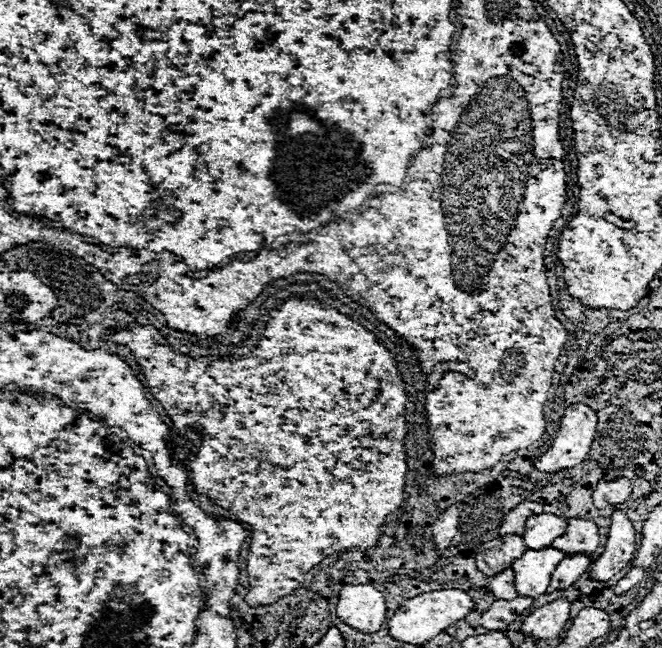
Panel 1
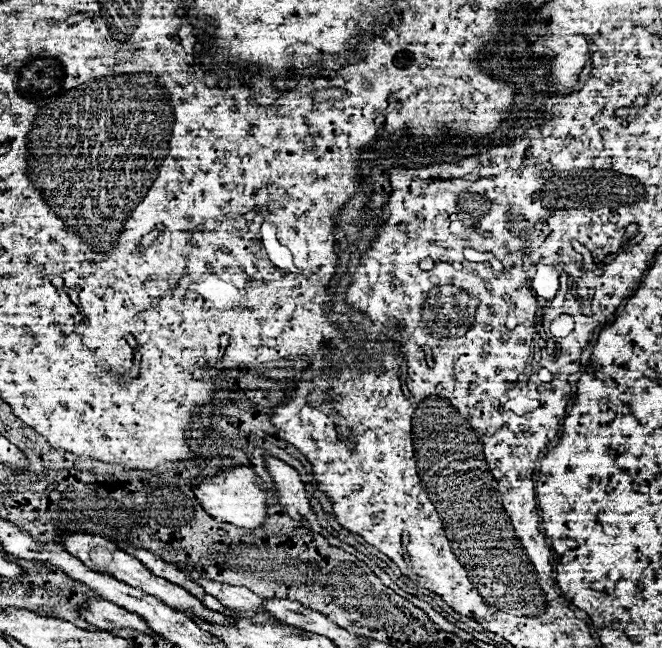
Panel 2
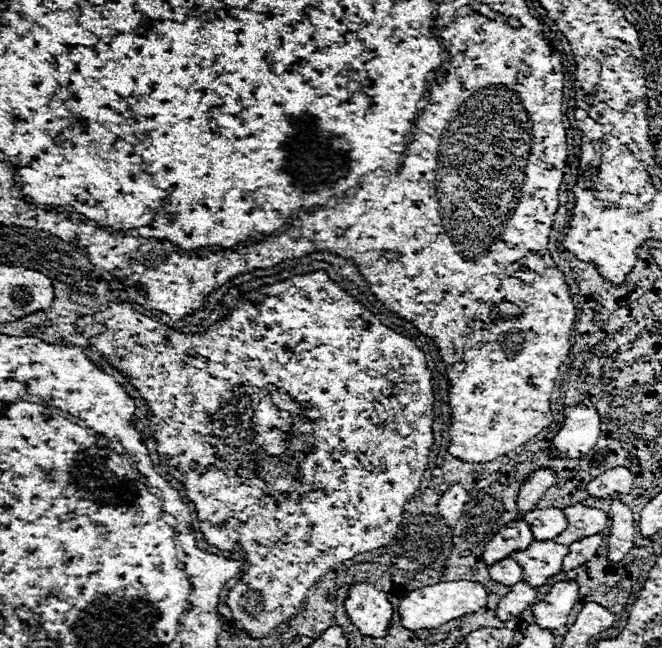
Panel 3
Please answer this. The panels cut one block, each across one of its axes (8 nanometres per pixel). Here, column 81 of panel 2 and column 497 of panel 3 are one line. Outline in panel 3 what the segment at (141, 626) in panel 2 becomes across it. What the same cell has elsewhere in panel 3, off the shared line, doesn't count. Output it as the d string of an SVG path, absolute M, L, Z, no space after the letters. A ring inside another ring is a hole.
M518 582L500 600L500 604L496 608L496 616L500 620L510 620L510 618L516 618L520 612L524 612L524 608L528 608L532 604L536 604L536 590L532 586L528 586L526 582Z

